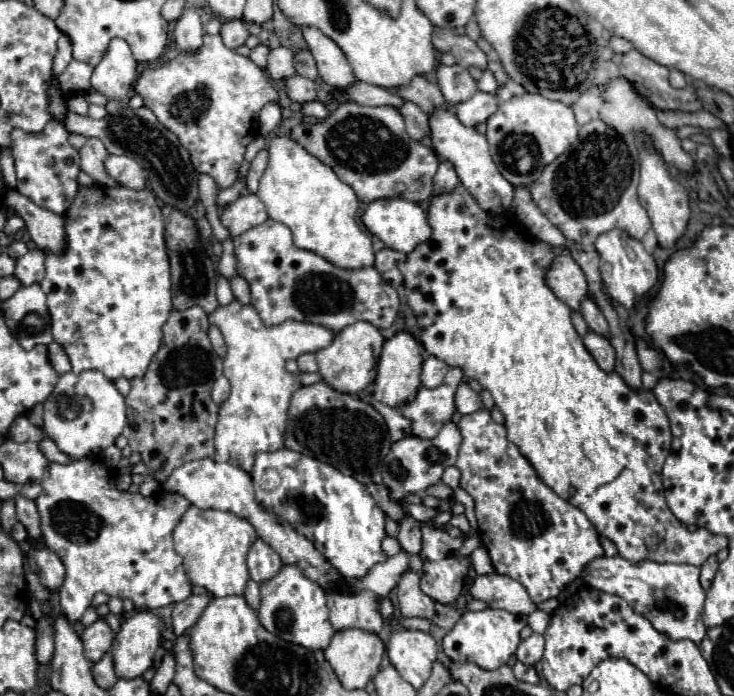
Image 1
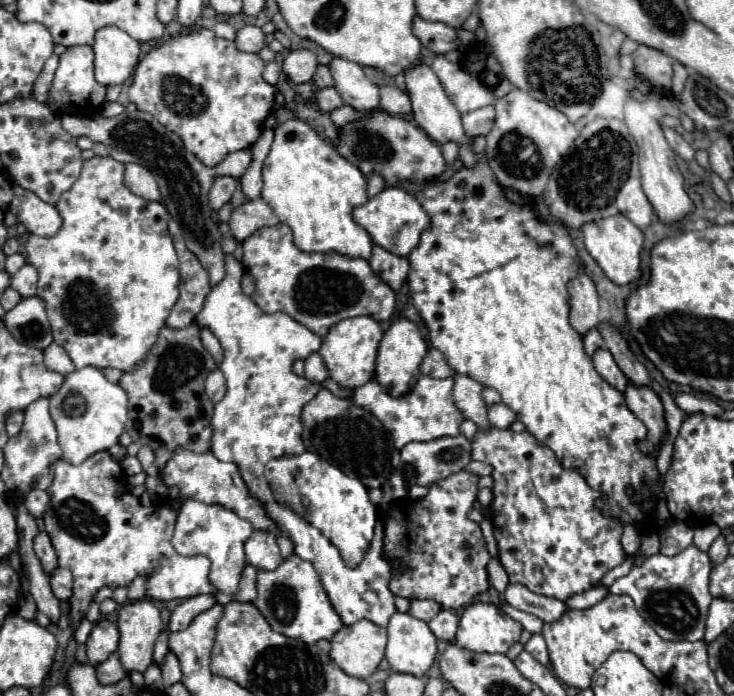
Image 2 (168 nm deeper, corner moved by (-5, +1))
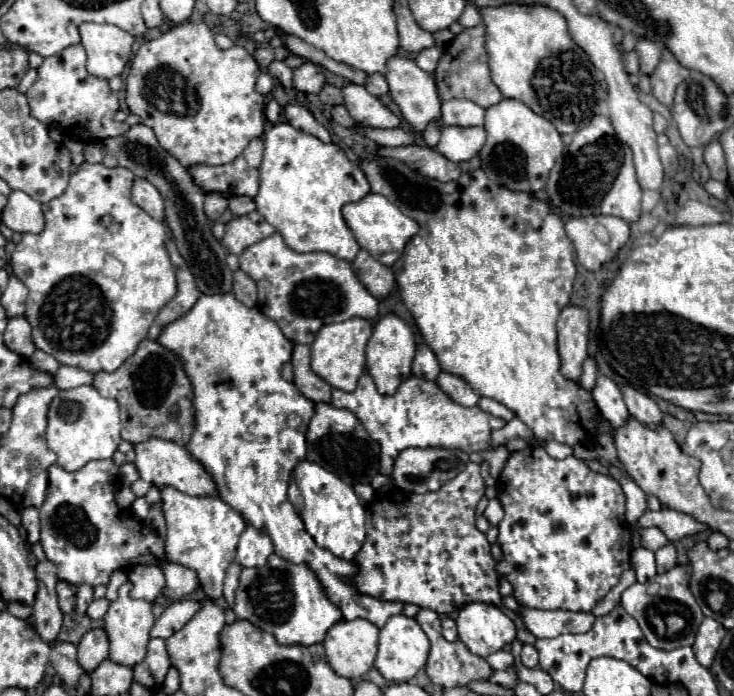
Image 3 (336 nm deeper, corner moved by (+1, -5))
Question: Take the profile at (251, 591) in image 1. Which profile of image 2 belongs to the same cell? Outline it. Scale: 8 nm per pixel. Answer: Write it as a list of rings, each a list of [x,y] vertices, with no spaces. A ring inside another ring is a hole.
[[[247,564],[247,566],[243,568],[241,580],[239,580],[239,590],[237,590],[237,594],[233,596],[235,600],[239,600],[239,602],[253,602],[253,600],[255,600],[255,596],[257,596],[257,588],[255,588],[255,576],[257,576],[255,566]]]

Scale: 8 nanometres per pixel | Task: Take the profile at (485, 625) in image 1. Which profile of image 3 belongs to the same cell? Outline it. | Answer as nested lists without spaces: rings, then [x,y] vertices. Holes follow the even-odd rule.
[[[469,602],[457,616],[459,642],[463,642],[471,654],[487,658],[499,652],[505,644],[515,640],[515,624],[495,604]]]

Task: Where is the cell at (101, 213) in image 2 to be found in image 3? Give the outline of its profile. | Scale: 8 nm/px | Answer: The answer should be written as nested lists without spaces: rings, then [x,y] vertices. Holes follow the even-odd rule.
[[[83,162],[77,168],[77,172],[71,174],[67,190],[59,198],[43,204],[43,214],[45,214],[43,232],[25,234],[23,240],[17,244],[13,256],[11,256],[13,274],[29,288],[25,318],[29,320],[29,324],[33,324],[33,342],[39,350],[43,350],[47,354],[53,354],[59,360],[59,364],[81,368],[81,370],[87,370],[87,372],[93,372],[93,374],[97,374],[97,372],[115,372],[127,358],[131,358],[135,354],[139,344],[147,338],[147,332],[149,332],[153,320],[157,318],[157,314],[161,312],[161,308],[177,294],[175,272],[173,272],[173,266],[171,266],[167,250],[165,250],[167,226],[165,226],[165,222],[159,222],[159,220],[151,218],[145,210],[141,210],[137,204],[131,202],[131,182],[133,182],[133,178],[135,178],[135,174],[125,170],[125,168],[107,168],[105,164]]]

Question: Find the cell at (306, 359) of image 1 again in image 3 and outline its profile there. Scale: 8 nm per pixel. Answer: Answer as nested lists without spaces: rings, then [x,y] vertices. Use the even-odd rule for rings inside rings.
[[[295,344],[293,348],[293,372],[295,372],[295,386],[303,396],[307,396],[313,402],[329,402],[331,400],[331,386],[321,380],[313,370],[311,370],[311,360],[309,360],[311,348],[305,344]]]

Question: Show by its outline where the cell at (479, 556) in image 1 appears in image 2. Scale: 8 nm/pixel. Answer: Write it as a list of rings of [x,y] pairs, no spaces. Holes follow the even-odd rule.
[[[493,558],[491,562],[489,562],[489,576],[491,576],[491,586],[499,592],[499,594],[503,594],[503,590],[505,590],[505,586],[509,584],[509,576],[507,576],[507,572],[503,570],[503,566],[497,562],[497,558]]]

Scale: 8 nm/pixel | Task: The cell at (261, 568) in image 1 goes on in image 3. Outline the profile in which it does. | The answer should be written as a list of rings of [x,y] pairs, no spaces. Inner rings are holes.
[[[247,526],[247,530],[239,538],[235,560],[245,568],[251,568],[251,566],[263,568],[271,554],[273,554],[271,538],[265,532],[261,532],[253,526]]]

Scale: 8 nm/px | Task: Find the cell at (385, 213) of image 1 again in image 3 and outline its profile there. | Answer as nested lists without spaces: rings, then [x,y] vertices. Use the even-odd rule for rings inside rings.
[[[375,192],[367,194],[359,202],[345,204],[343,218],[351,228],[351,232],[355,234],[359,246],[365,248],[371,256],[377,256],[381,264],[389,264],[389,266],[393,266],[393,262],[403,254],[405,244],[417,234],[419,228],[419,224],[413,218],[405,216],[393,202],[389,202],[383,194],[375,194]]]

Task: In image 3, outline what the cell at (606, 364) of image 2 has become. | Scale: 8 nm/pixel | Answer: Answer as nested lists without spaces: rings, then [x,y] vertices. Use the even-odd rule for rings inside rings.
[[[605,374],[597,376],[597,382],[595,382],[591,394],[597,402],[601,416],[605,420],[609,420],[613,428],[619,428],[629,418],[629,412],[625,408],[623,394],[621,394],[619,386],[611,378],[607,378]]]

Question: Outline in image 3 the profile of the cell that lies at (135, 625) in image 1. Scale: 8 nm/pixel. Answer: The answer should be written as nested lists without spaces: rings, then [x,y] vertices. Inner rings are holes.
[[[129,582],[119,588],[119,598],[115,602],[111,602],[111,606],[105,614],[105,632],[107,632],[109,644],[111,644],[109,646],[109,660],[133,668],[145,660],[147,642],[151,638],[149,632],[155,624],[155,618],[151,612],[151,602],[129,598],[129,590],[131,590]]]

